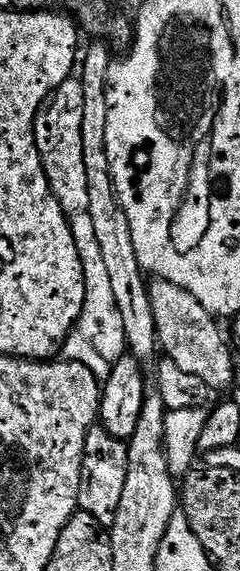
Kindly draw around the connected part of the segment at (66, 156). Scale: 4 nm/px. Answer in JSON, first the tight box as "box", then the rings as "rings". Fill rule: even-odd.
{"box":[34,77,90,218],"rings":[[[71,77],[55,90],[47,105],[39,110],[34,121],[34,138],[37,141],[46,178],[61,209],[69,218],[88,213],[90,205],[82,148],[83,113],[83,85],[79,78]]]}

